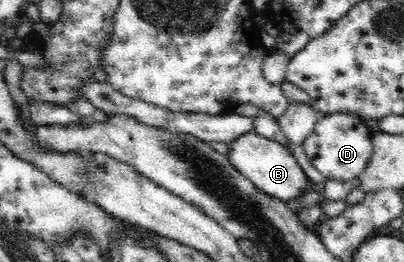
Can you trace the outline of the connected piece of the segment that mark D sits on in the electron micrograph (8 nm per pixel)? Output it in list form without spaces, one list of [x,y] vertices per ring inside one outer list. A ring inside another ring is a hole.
[[[334,112],[318,115],[312,131],[299,144],[302,145],[304,155],[308,157],[312,167],[315,167],[327,181],[340,180],[355,185],[372,159],[372,137],[372,129],[355,113]]]

